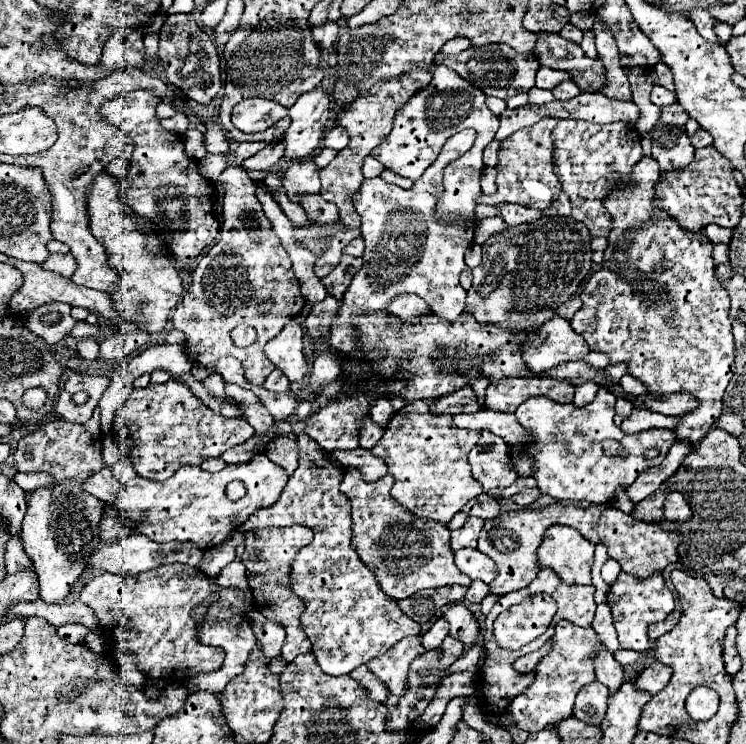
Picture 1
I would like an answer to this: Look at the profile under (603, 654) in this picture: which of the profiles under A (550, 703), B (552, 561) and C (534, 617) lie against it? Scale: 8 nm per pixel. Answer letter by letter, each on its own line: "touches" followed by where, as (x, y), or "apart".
A: touches (593, 662)
B: apart
C: apart

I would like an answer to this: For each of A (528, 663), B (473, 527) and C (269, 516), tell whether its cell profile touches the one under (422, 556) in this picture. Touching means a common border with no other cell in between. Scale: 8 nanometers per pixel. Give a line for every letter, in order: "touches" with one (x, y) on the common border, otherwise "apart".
A: apart
B: touches (449, 541)
C: touches (353, 547)

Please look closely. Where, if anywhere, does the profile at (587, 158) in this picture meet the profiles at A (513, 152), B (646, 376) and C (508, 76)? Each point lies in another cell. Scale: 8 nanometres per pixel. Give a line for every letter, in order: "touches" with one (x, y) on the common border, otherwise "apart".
A: touches (553, 154)
B: touches (609, 192)
C: apart

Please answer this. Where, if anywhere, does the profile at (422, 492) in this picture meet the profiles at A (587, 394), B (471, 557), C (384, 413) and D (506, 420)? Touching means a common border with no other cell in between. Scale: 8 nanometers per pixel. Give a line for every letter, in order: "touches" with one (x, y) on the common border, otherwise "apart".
A: apart
B: apart
C: touches (389, 420)
D: touches (460, 427)

